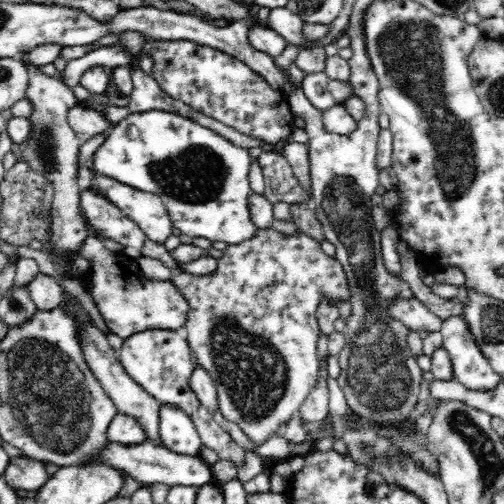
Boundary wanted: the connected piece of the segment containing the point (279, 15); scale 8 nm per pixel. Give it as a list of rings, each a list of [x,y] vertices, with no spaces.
[[[287,6],[271,8],[269,11],[271,28],[281,34],[288,45],[312,45],[312,40],[303,38],[303,20]]]

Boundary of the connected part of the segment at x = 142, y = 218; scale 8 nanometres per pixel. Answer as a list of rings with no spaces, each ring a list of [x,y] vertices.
[[[92,172],[93,184],[89,187],[102,194],[132,219],[148,240],[165,244],[174,236],[174,223],[160,196],[128,187],[112,178]]]

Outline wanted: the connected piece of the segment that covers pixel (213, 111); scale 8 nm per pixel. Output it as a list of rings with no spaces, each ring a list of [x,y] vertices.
[[[148,38],[146,42],[141,58],[147,54],[154,56],[156,64],[150,74],[172,99],[185,102],[210,119],[264,143],[285,140],[295,132],[289,98],[276,93],[264,78],[240,60],[192,41],[156,42]]]

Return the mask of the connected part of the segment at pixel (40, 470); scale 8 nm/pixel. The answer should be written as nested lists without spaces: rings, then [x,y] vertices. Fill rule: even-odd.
[[[14,457],[3,474],[6,483],[17,490],[40,490],[49,479],[45,463],[30,457]]]

